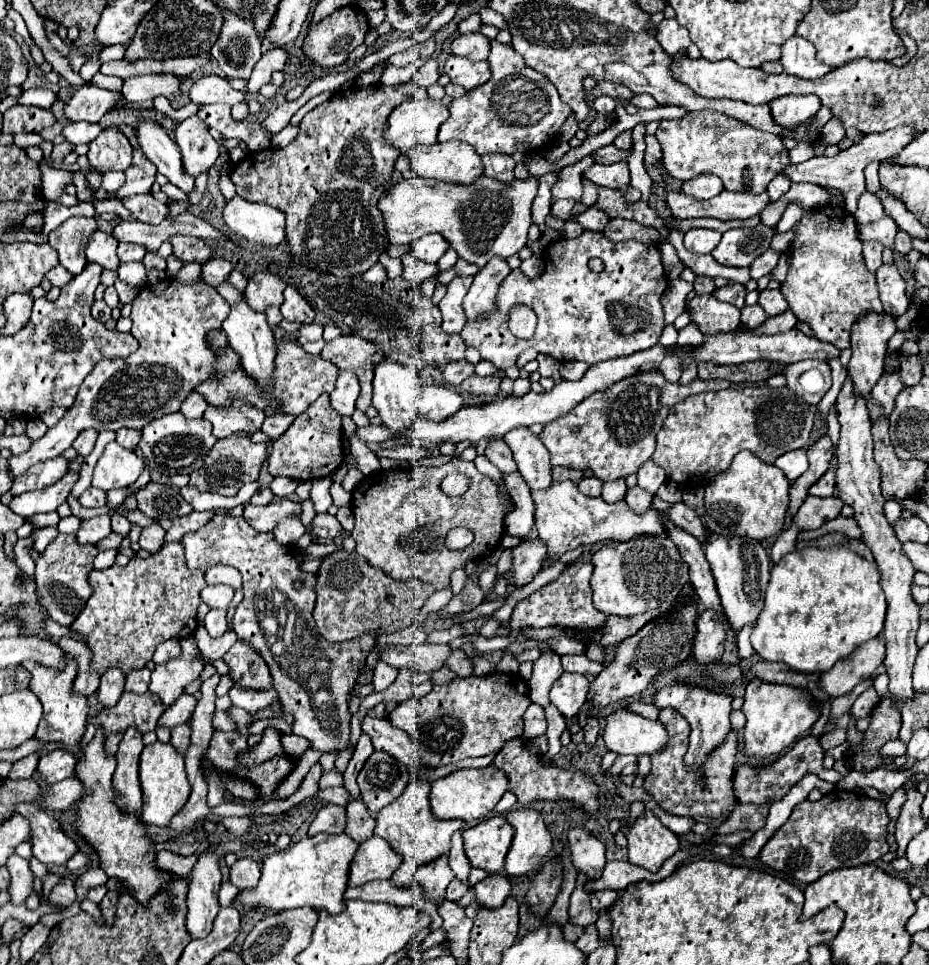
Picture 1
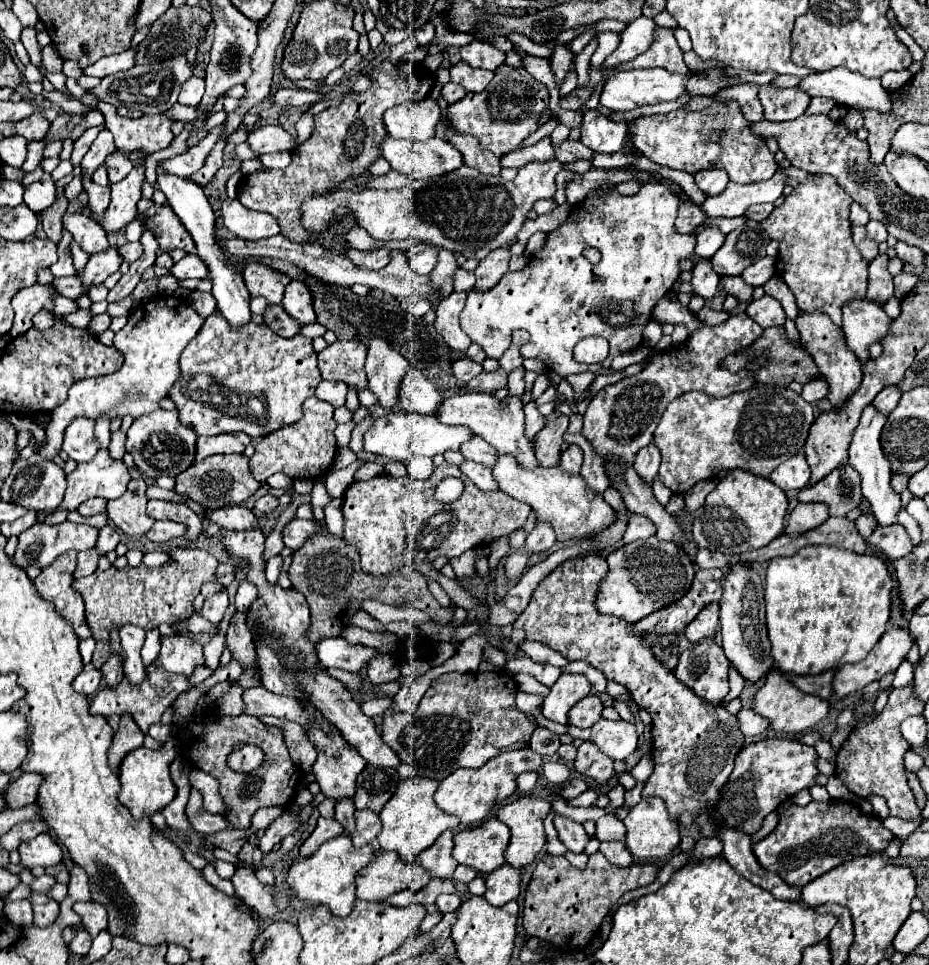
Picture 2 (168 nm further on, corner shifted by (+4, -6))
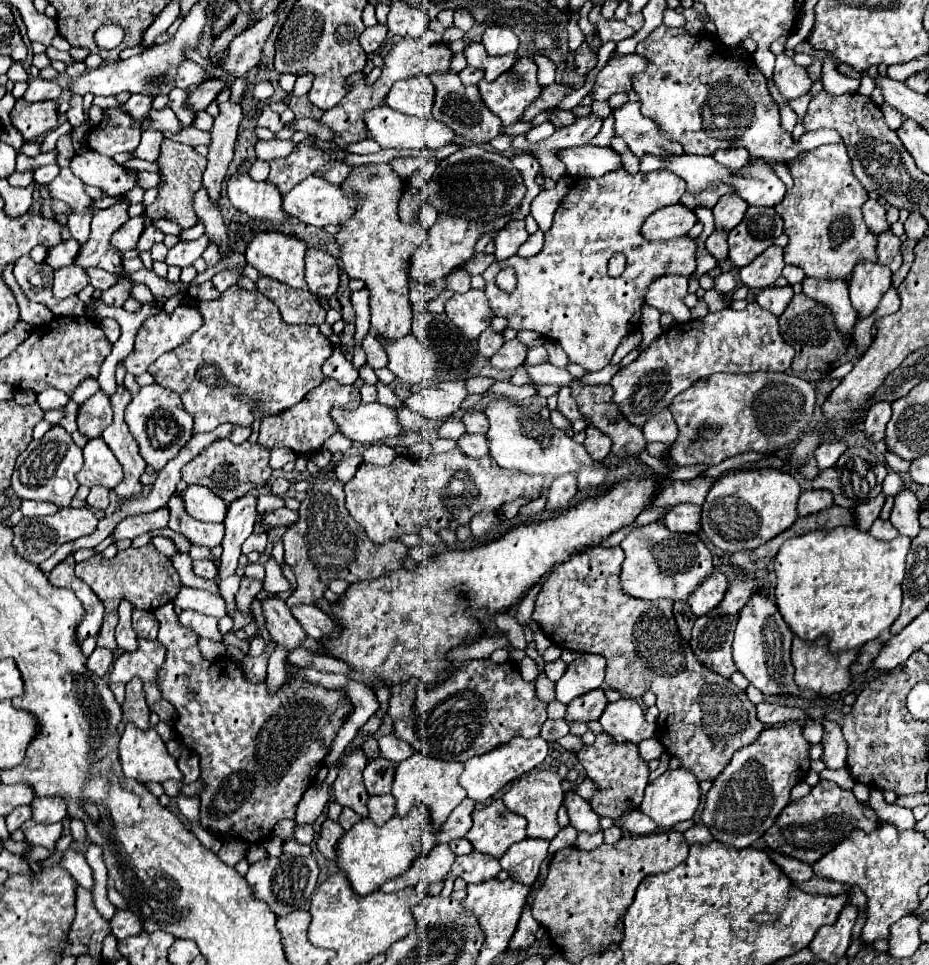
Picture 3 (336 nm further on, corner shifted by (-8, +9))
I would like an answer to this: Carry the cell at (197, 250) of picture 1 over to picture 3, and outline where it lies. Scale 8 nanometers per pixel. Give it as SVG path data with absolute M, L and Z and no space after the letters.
M163 140L161 144L161 156L159 156L161 176L163 182L159 184L159 196L157 200L145 208L145 214L153 220L167 218L171 222L177 222L181 228L191 228L197 224L197 214L193 212L193 192L201 186L201 176L207 166L207 158L197 154L191 146L185 146L181 142Z

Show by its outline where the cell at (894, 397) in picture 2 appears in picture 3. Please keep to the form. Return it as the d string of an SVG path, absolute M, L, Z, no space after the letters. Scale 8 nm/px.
M887 400L875 402L869 408L861 428L865 434L871 436L871 440L881 440L881 436L885 434L885 424L889 422L889 418L891 418L891 402L887 402Z

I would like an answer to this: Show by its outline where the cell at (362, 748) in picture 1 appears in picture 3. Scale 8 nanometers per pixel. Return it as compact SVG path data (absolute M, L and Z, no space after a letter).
M343 808L343 812L341 812L341 816L339 816L339 822L341 822L341 826L345 828L345 830L349 830L355 822L359 822L361 820L361 816L357 814L357 812L353 812L351 808Z

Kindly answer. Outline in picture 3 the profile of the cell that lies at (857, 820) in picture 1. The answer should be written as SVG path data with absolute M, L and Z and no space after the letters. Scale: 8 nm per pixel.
M819 780L819 784L811 788L811 792L805 798L791 802L783 808L781 816L765 832L763 842L773 852L797 858L813 866L819 858L831 852L839 842L849 838L855 830L873 832L879 826L881 820L877 818L873 808L869 804L859 802L851 790L843 790L827 780Z

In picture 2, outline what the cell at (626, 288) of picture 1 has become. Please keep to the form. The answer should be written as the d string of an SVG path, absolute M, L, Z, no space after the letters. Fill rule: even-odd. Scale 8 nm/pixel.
M659 183L641 185L641 189L639 189L635 195L629 195L629 197L627 197L627 195L619 195L617 191L595 191L595 193L591 193L583 203L571 207L569 217L567 217L567 221L565 221L563 225L559 225L555 231L547 233L545 245L531 257L531 261L527 263L525 269L515 271L515 273L513 273L513 271L507 271L507 273L503 275L503 279L501 279L495 287L491 287L489 291L471 289L471 291L467 293L467 295L469 295L469 297L467 297L467 305L465 305L465 309L463 309L463 313L461 313L463 331L471 337L473 343L481 345L481 349L487 353L487 357L499 359L499 357L509 349L509 345L511 345L511 341L513 341L511 333L513 333L515 329L525 329L525 331L531 335L531 339L529 339L525 345L521 345L523 357L541 359L541 361L549 367L549 371L557 373L557 375L563 377L563 379L567 379L569 375L585 373L585 371L591 371L591 373L595 373L595 375L601 373L603 369L607 369L607 367L611 365L611 361L613 361L619 353L631 351L631 349L635 349L635 347L639 347L639 345L643 343L643 329L645 329L645 325L647 325L649 319L651 319L651 309L655 307L655 303L657 303L665 293L671 291L673 283L679 279L679 273L681 273L679 263L681 263L683 259L693 259L693 257L695 257L695 235L679 235L679 233L675 231L675 227L673 227L673 219L677 217L677 209L679 209L679 199L677 199L665 185L659 185ZM589 247L595 247L595 249L601 251L601 255L603 255L601 263L593 265L593 263L589 263L589 261L583 257L583 251L589 249ZM589 335L599 335L599 337L605 337L605 339L609 341L609 357L607 357L603 363L587 365L587 363L579 363L579 361L573 359L573 347L577 345L577 341L581 341L583 337L589 337Z

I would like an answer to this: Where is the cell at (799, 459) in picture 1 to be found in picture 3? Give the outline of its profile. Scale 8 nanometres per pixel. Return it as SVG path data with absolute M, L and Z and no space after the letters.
M825 442L821 446L817 446L815 450L815 462L817 468L831 468L837 462L837 456L841 456L841 452L845 452L847 444L845 442Z

